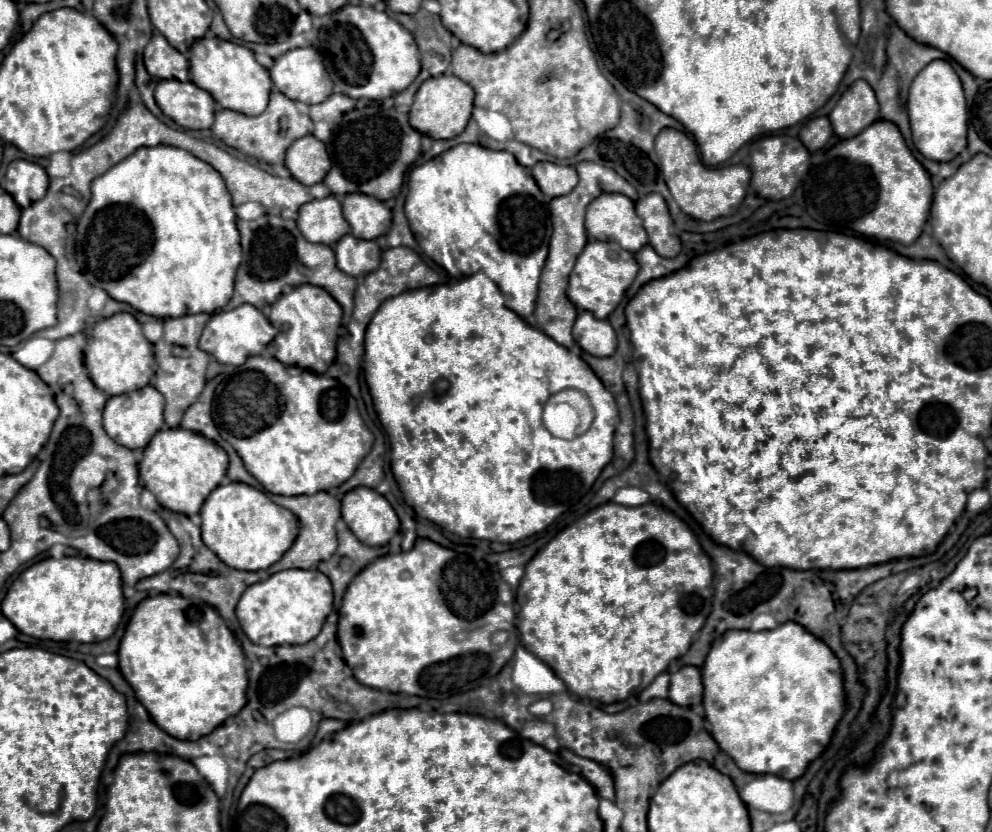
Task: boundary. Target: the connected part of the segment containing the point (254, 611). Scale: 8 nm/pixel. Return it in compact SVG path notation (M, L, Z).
M284 570L264 582L252 584L236 606L236 616L246 636L258 646L306 644L332 612L332 584L320 570Z

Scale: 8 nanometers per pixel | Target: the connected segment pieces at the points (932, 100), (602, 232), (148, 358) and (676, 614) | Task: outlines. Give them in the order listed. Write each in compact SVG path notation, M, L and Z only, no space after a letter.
M944 60L930 62L912 82L908 94L908 116L916 150L936 162L950 162L966 148L966 100L958 74Z
M600 194L596 200L592 200L586 210L586 232L590 240L618 242L624 250L630 252L638 252L648 242L642 220L634 210L634 202L624 194Z
M118 312L110 318L102 318L92 326L88 346L84 352L84 364L92 382L106 392L108 396L118 396L144 388L150 382L154 372L154 350L152 344L144 338L142 326L134 320L132 314Z
M606 502L606 504L598 506L594 512L576 520L566 530L562 530L554 540L550 540L526 564L526 574L524 574L524 578L515 592L515 599L518 602L515 622L524 648L528 648L534 656L544 660L556 672L556 676L560 676L564 680L564 684L568 686L568 690L572 694L576 694L578 698L584 698L584 700L596 700L602 704L612 704L612 702L626 700L628 696L636 696L658 674L666 672L670 660L684 656L688 652L694 634L702 628L706 614L710 612L710 600L712 600L712 590L714 590L712 582L714 582L714 570L712 570L712 562L710 562L708 554L702 550L696 536L690 532L690 528L678 516L674 516L664 506L652 504L652 502L636 506L636 508L622 506L616 502Z

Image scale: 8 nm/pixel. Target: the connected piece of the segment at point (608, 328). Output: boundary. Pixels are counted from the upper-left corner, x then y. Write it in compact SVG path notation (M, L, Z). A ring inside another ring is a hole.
M592 312L578 314L572 336L580 348L592 356L612 356L616 350L616 332L612 324L592 316Z

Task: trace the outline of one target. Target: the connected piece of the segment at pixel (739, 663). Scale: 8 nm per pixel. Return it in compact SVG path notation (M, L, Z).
M786 622L764 632L728 630L712 644L701 676L705 719L710 724L712 738L744 772L776 774L786 780L800 778L808 764L830 744L834 726L844 714L838 658L822 640L808 634L796 622Z

